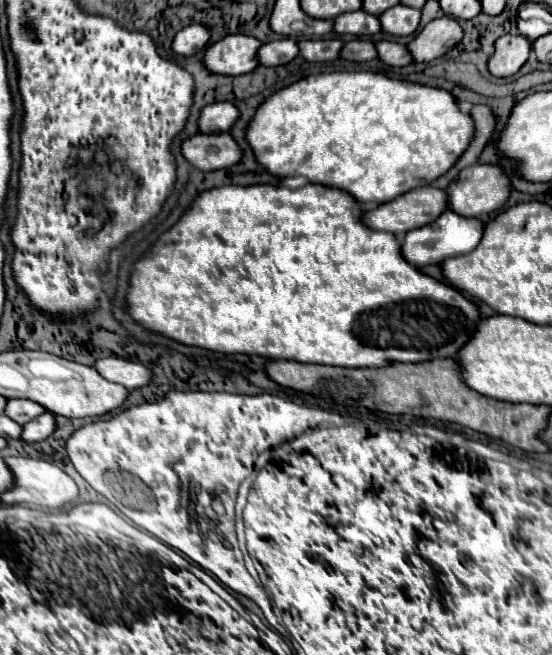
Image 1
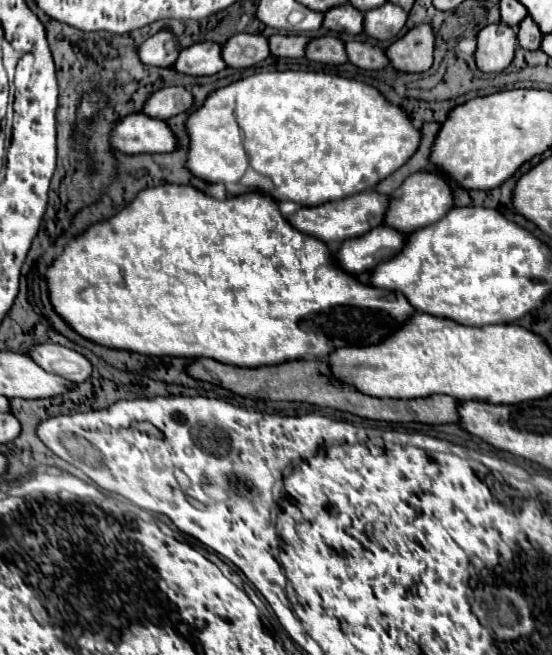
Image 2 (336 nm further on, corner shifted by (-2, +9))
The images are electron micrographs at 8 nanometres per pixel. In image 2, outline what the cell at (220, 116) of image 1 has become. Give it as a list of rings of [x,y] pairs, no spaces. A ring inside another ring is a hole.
[[[163,87],[155,91],[143,105],[143,113],[149,117],[169,119],[177,113],[183,113],[191,107],[193,95],[185,87]]]

